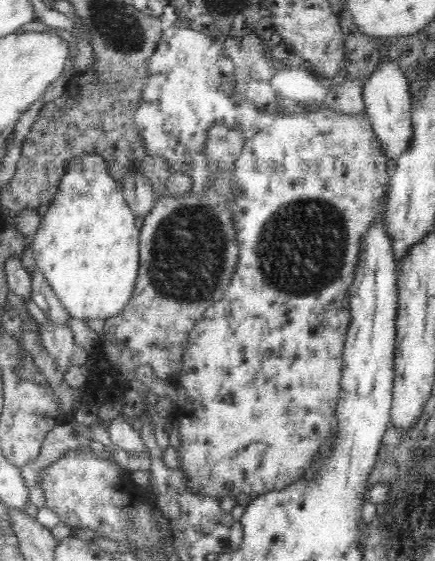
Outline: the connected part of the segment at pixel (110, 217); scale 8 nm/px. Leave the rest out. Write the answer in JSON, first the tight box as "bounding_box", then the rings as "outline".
{"bounding_box":[30,154,140,322],"outline":[[[96,154],[91,155],[81,155],[76,157],[74,160],[69,161],[67,171],[61,177],[61,182],[55,194],[55,197],[51,199],[49,203],[49,211],[45,214],[37,231],[30,237],[30,248],[32,249],[33,259],[36,262],[36,269],[45,276],[48,284],[52,287],[52,290],[57,294],[59,300],[65,309],[70,313],[75,319],[83,320],[84,322],[91,321],[91,319],[107,319],[107,317],[113,317],[117,313],[121,313],[127,301],[132,296],[133,289],[135,287],[135,281],[137,279],[137,274],[140,267],[140,257],[139,257],[139,233],[140,230],[135,226],[135,215],[130,210],[124,195],[122,194],[122,189],[120,181],[115,180],[107,172],[107,164],[105,158],[100,157]]]}

